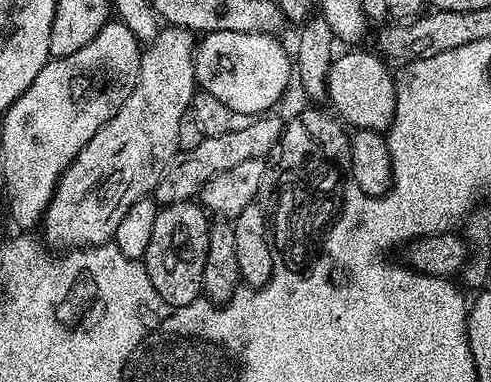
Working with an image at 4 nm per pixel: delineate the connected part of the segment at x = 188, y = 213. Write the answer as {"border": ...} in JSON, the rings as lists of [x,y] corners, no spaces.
{"border":[[[192,200],[165,204],[159,209],[142,263],[148,271],[150,282],[154,282],[154,290],[158,290],[158,294],[166,303],[186,306],[201,299],[204,287],[202,270],[206,270],[209,227],[209,213]]]}

